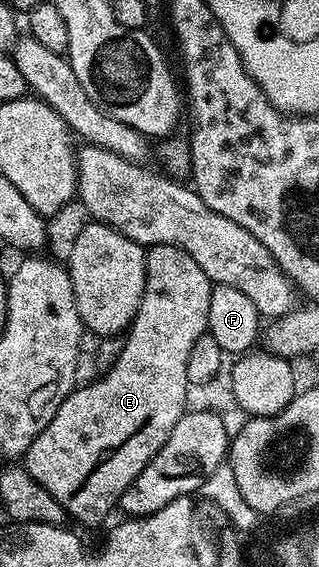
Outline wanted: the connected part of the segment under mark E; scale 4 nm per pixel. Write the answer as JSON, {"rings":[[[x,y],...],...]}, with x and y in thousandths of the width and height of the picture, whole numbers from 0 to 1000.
{"rings":[[[480,432],[458,446],[458,506],[445,534],[392,593],[392,610],[370,637],[339,658],[304,663],[279,679],[254,677],[229,686],[182,718],[169,739],[125,762],[119,774],[75,801],[69,813],[88,836],[110,845],[182,887],[204,907],[263,926],[313,926],[376,889],[382,866],[420,852],[420,845],[483,810],[483,802],[520,781],[545,746],[583,725],[596,681],[583,668],[583,633],[608,605],[652,586],[658,513],[668,501],[596,457],[596,450],[545,432]]]}

